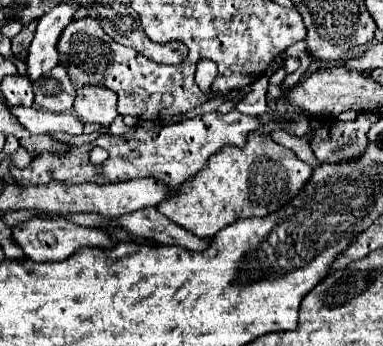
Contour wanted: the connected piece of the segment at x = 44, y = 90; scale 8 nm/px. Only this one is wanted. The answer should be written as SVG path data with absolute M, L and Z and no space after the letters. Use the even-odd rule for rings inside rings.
M64 65L54 67L52 71L44 73L40 79L32 83L34 87L34 105L48 113L64 113L72 109L76 87L70 81L70 75L66 73Z

